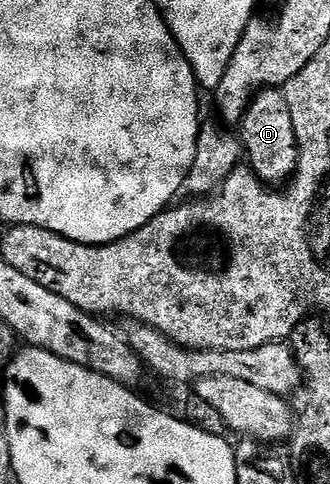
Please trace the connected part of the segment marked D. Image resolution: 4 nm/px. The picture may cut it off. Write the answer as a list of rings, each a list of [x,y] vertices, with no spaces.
[[[263,88],[255,94],[240,125],[240,139],[248,167],[263,184],[282,186],[293,177],[298,169],[298,139],[292,126],[292,110],[286,101],[285,91]]]

